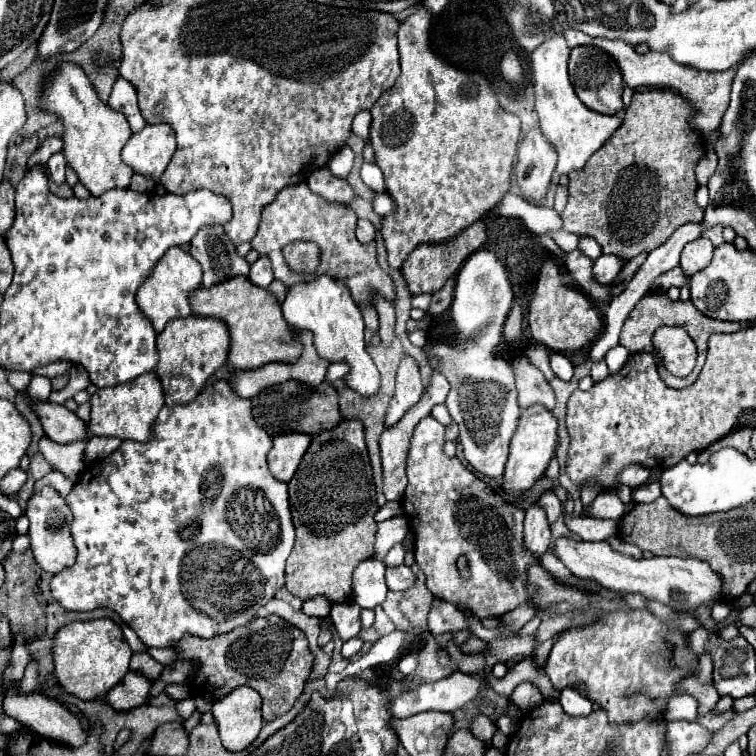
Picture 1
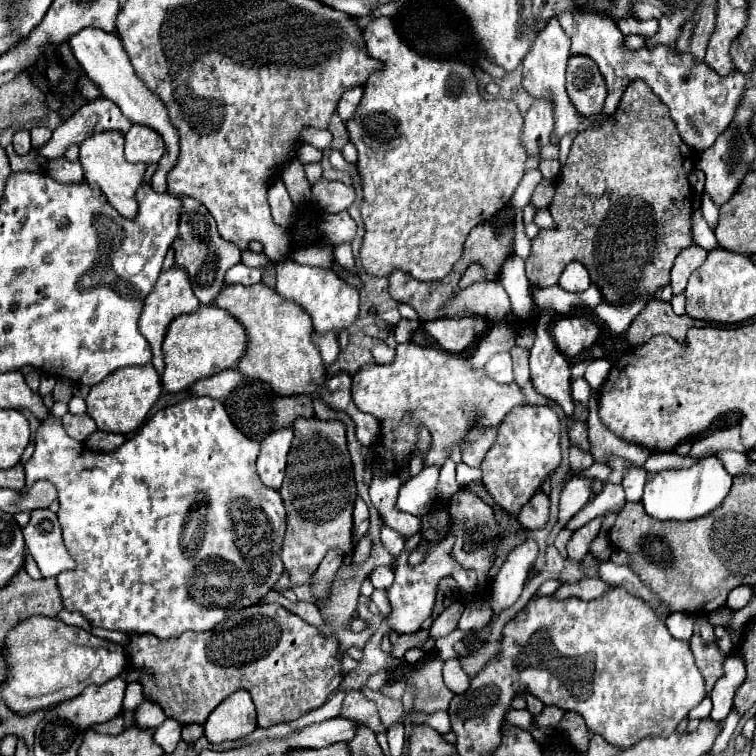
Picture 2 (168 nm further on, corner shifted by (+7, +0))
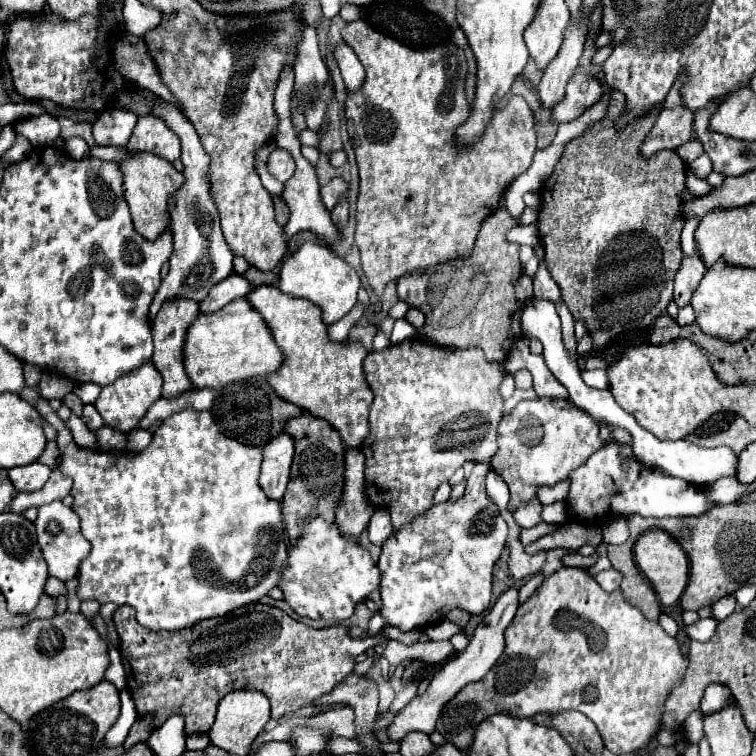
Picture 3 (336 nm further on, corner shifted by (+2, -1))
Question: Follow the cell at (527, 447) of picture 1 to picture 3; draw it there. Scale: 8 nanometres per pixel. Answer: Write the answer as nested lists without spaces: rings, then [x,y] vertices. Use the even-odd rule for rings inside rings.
[[[534,399],[534,401],[520,401],[510,413],[504,415],[498,427],[498,451],[494,453],[490,465],[492,471],[498,473],[506,485],[510,487],[510,503],[508,511],[514,513],[522,503],[528,503],[536,497],[540,487],[554,487],[558,481],[568,479],[568,475],[578,469],[596,449],[604,443],[598,437],[598,421],[592,419],[588,413],[572,405],[568,399]]]

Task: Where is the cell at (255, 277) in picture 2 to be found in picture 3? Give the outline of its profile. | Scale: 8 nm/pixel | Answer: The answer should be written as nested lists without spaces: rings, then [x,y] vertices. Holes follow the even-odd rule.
[[[232,273],[226,277],[226,281],[220,281],[218,285],[212,287],[212,293],[208,293],[208,297],[200,303],[200,313],[214,313],[228,305],[230,301],[246,297],[250,291],[252,283],[244,275]]]

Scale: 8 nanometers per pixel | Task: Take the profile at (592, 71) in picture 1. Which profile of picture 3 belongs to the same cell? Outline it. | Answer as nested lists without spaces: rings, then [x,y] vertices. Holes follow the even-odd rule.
[[[576,71],[568,81],[564,101],[560,101],[556,109],[552,109],[552,117],[558,123],[568,123],[576,119],[580,113],[584,113],[584,109],[600,101],[602,95],[604,95],[604,85],[594,75]]]

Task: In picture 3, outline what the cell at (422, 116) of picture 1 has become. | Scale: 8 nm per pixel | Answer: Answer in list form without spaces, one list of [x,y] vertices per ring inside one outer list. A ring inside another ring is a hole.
[[[366,21],[348,23],[342,35],[366,69],[364,87],[346,99],[346,119],[360,169],[356,245],[362,257],[362,271],[374,295],[382,295],[386,283],[392,279],[454,259],[466,261],[470,257],[482,221],[500,209],[508,185],[532,163],[534,115],[524,97],[512,95],[504,109],[494,111],[482,137],[464,149],[464,145],[456,141],[456,129],[468,121],[472,105],[464,95],[468,67],[460,47],[436,45],[432,49],[414,51],[380,33]]]

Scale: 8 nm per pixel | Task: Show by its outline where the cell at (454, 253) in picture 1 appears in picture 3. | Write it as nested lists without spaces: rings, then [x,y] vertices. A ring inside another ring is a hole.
[[[500,207],[490,215],[480,229],[474,245],[474,255],[462,263],[444,263],[424,273],[412,273],[398,279],[398,297],[410,307],[420,309],[426,315],[426,325],[416,335],[428,337],[438,345],[454,347],[478,347],[486,353],[488,361],[504,361],[514,341],[522,337],[520,317],[522,303],[514,295],[514,285],[520,277],[520,245],[506,239],[506,233],[516,227],[518,221]],[[516,315],[516,329],[512,333],[512,319]]]

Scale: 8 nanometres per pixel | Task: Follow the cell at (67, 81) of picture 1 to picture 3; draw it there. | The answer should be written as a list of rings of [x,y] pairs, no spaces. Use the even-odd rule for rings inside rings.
[[[126,151],[126,159],[114,163],[122,173],[124,197],[132,213],[134,229],[146,239],[156,239],[164,231],[164,225],[168,221],[168,195],[182,185],[182,173],[178,173],[170,161],[148,153]]]

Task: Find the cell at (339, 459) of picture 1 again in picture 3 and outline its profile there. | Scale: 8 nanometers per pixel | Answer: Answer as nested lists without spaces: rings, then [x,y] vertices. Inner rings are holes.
[[[302,413],[300,417],[294,417],[286,423],[286,431],[294,437],[294,461],[292,461],[292,475],[288,481],[288,489],[282,499],[282,515],[284,525],[288,531],[288,541],[296,541],[304,527],[314,517],[324,517],[328,523],[334,523],[336,519],[336,507],[342,501],[344,493],[344,455],[346,445],[340,439],[340,433],[336,429],[310,413]]]

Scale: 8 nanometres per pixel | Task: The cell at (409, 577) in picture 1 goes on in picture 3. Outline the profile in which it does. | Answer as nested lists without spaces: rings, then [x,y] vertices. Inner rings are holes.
[[[314,519],[300,535],[296,547],[290,547],[288,565],[284,569],[280,589],[288,605],[302,617],[310,619],[348,619],[352,607],[380,587],[382,573],[370,559],[368,551],[358,541],[342,539],[338,525],[328,525],[324,519]]]

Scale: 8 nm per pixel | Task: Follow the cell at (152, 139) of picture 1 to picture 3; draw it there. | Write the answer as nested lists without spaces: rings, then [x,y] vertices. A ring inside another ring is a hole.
[[[154,115],[138,117],[138,123],[126,147],[130,151],[142,151],[164,157],[168,161],[176,161],[180,157],[180,139],[164,125],[164,121]]]

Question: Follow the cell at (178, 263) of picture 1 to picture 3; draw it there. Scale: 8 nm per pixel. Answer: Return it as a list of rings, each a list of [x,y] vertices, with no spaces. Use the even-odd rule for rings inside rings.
[[[174,297],[170,301],[164,301],[164,305],[160,307],[156,319],[152,321],[152,339],[154,339],[154,355],[152,355],[152,363],[156,365],[156,369],[160,371],[164,385],[162,385],[162,395],[172,397],[178,395],[182,391],[192,389],[192,383],[188,381],[186,373],[184,373],[184,357],[182,357],[182,345],[184,345],[184,335],[188,325],[200,315],[200,305],[192,299],[186,297]]]

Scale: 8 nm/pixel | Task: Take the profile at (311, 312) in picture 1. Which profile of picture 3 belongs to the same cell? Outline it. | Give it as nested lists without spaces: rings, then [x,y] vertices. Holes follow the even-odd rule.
[[[304,243],[294,253],[294,257],[282,265],[278,287],[284,293],[290,293],[294,297],[304,297],[316,303],[322,309],[324,323],[330,325],[342,319],[356,305],[356,295],[362,283],[360,283],[358,273],[344,259],[340,259],[332,249],[320,243]]]

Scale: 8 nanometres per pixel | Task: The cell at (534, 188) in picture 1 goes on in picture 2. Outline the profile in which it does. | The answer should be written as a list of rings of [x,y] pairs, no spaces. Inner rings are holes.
[[[533,100],[529,112],[525,114],[525,126],[521,132],[523,146],[527,154],[539,158],[539,148],[549,144],[549,136],[553,130],[553,108],[549,100]]]

